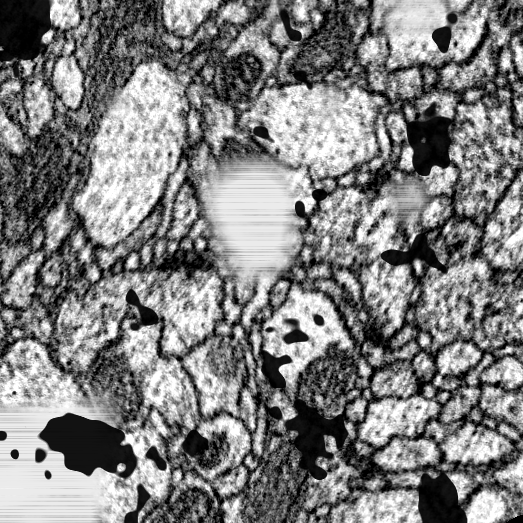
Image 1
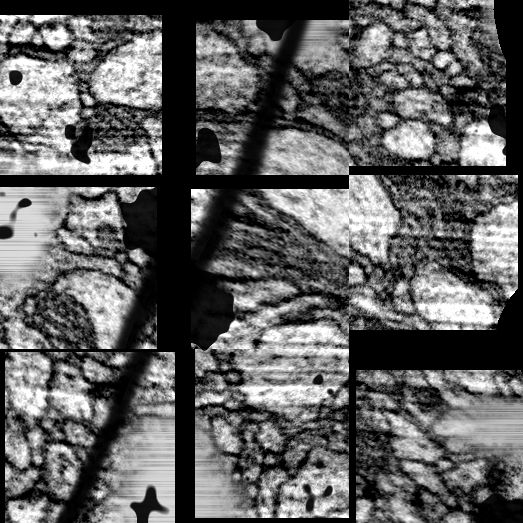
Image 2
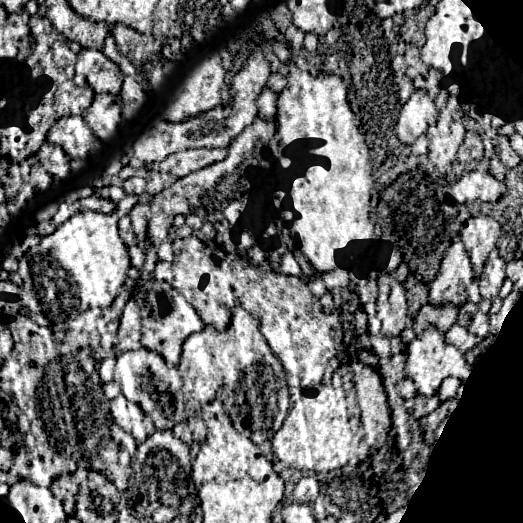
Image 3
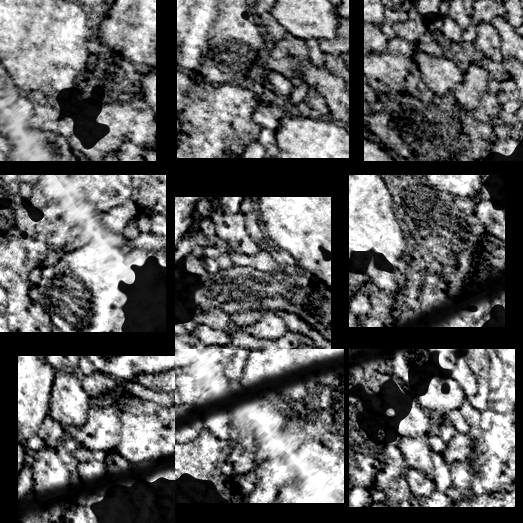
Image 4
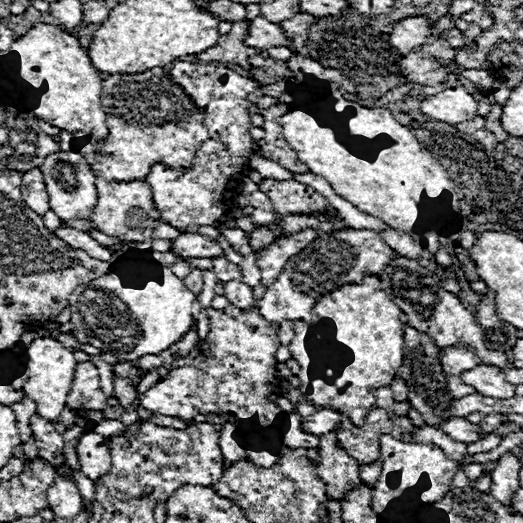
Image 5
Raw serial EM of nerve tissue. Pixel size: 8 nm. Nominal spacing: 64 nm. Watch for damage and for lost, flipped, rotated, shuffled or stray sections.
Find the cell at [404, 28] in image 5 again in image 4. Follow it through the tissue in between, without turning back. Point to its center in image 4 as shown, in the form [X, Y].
[467, 97]

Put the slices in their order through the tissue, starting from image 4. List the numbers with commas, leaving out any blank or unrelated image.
4, 2, 3, 1, 5

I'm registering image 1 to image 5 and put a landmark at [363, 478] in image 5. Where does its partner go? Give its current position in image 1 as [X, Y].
[439, 74]

